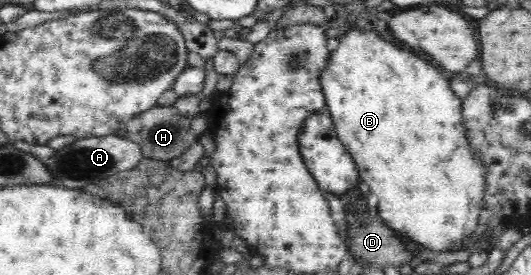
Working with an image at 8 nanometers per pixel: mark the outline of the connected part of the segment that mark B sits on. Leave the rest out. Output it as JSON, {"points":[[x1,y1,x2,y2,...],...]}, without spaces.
{"points":[[354,28,344,32,338,38,338,42,337,49,330,52,329,63,326,64,326,70,321,76,322,93,326,100,325,110,333,120,339,141,355,161,360,181,365,182,369,186,370,193,375,194,379,200,377,203,379,218,388,227,405,234,405,238,409,236,411,240,419,242,427,250,439,253,445,253,447,250,461,250,461,240,465,238,467,232,471,234,473,230,477,230,475,228,477,218,481,218,479,212,483,210,483,197,487,190,487,166,482,164,484,151,472,144,469,138,466,122,463,119,463,102,450,87,450,76,443,76,444,73,439,70,439,67,435,67,434,64,407,49,381,39,381,36,373,31]]}

